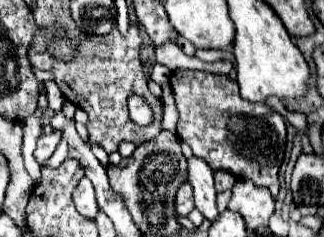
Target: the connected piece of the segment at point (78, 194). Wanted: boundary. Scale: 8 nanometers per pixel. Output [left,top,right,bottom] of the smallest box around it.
[73,177,99,219]

